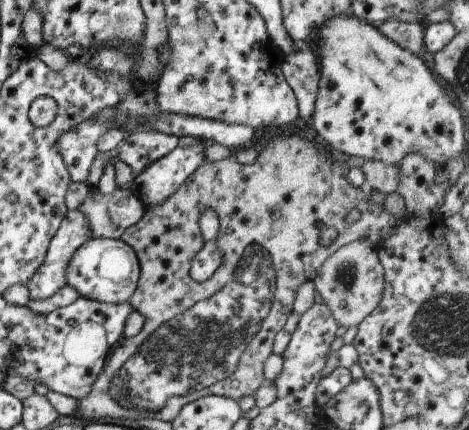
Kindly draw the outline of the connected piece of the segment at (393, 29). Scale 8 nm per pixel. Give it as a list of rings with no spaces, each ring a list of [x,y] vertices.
[[[389,19],[377,24],[378,31],[388,39],[394,40],[402,49],[416,54],[423,45],[423,24],[405,23]]]

